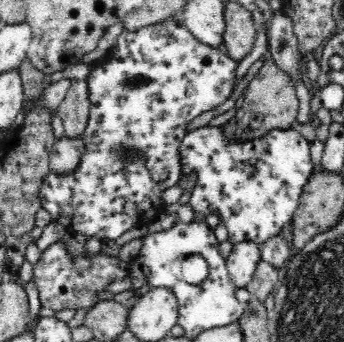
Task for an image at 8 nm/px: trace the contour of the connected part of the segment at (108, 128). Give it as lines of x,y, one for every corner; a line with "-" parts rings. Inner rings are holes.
175,17
163,19
161,22
153,23
152,25
143,25
141,28
135,30
124,29
121,34
116,37
116,42
113,47
101,60
97,61
91,67
85,78
88,99
90,99
89,118
85,130
82,133
82,137
85,140
85,152
72,171
65,174
58,174
52,172
52,170
48,170
48,173
46,173
45,178
42,180
42,185
39,189
40,207
44,209
44,211
48,211
51,222
62,225
65,233
69,233
70,235
73,233
76,233
76,235
84,235
86,240
98,239
101,243
105,240
116,241
116,239
120,239
126,231
130,231
130,229
134,229
134,227
138,225
150,225
154,219
164,211
162,202
160,201
162,193
164,193
168,187
178,185
178,181
181,179
177,147
183,135
187,132
190,121
192,121
194,117
198,117
201,113
215,110
219,105
226,103
226,101
232,97
234,87
236,87
238,83
238,75
236,74
237,66
238,61
233,60
228,54
224,54
218,47
206,45
198,41
198,39
190,33
190,30
182,25
178,19
175,19
-
120,148
140,150
140,152
142,152
142,157
140,157
140,159
134,159
134,161
119,161
119,159
117,159
117,151

